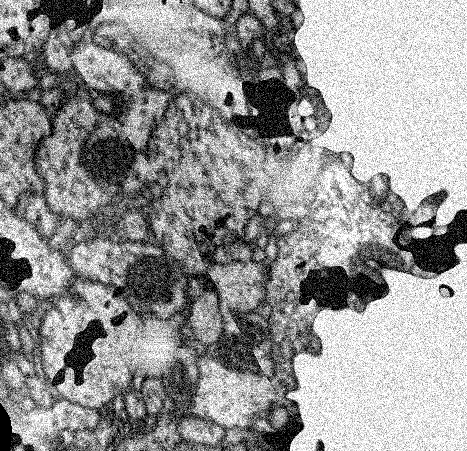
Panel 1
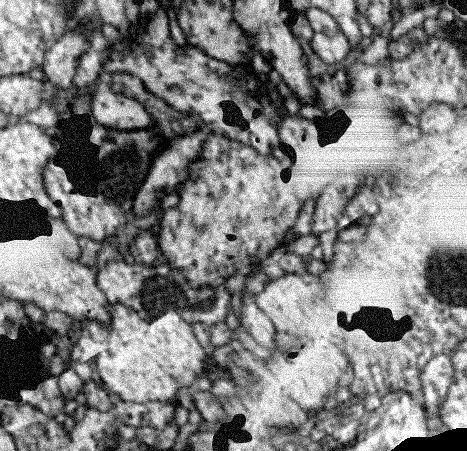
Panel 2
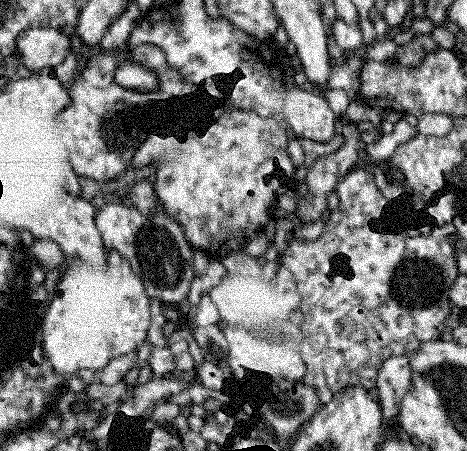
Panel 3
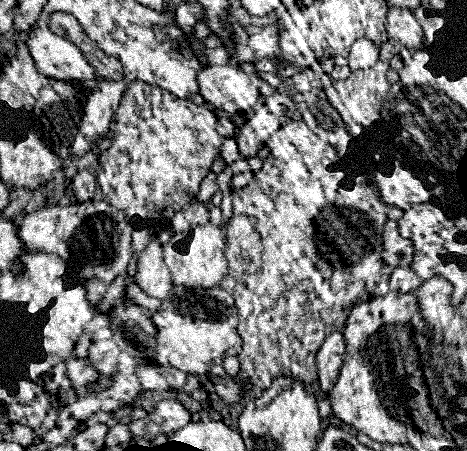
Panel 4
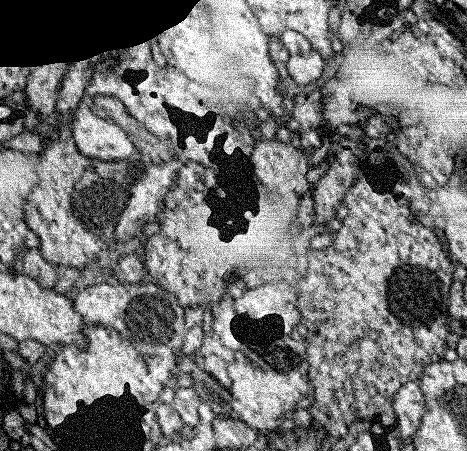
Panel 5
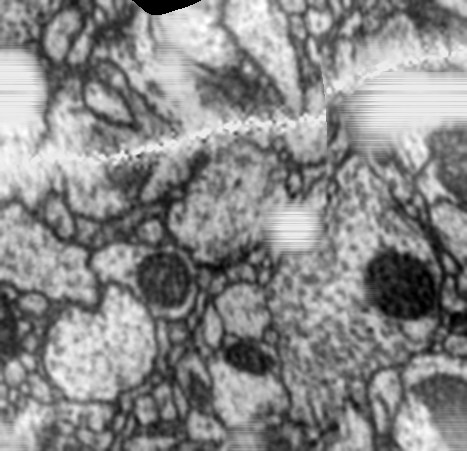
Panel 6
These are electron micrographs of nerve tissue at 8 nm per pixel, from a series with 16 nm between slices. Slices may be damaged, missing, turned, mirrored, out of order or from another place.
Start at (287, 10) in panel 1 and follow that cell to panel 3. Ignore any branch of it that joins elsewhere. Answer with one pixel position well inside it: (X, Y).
(327, 7)

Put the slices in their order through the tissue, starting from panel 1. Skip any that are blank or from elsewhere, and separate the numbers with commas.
1, 4, 5, 2, 6, 3

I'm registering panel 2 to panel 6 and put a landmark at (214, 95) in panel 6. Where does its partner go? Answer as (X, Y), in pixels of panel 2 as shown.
(232, 89)

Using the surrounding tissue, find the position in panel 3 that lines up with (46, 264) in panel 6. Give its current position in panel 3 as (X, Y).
(59, 215)

